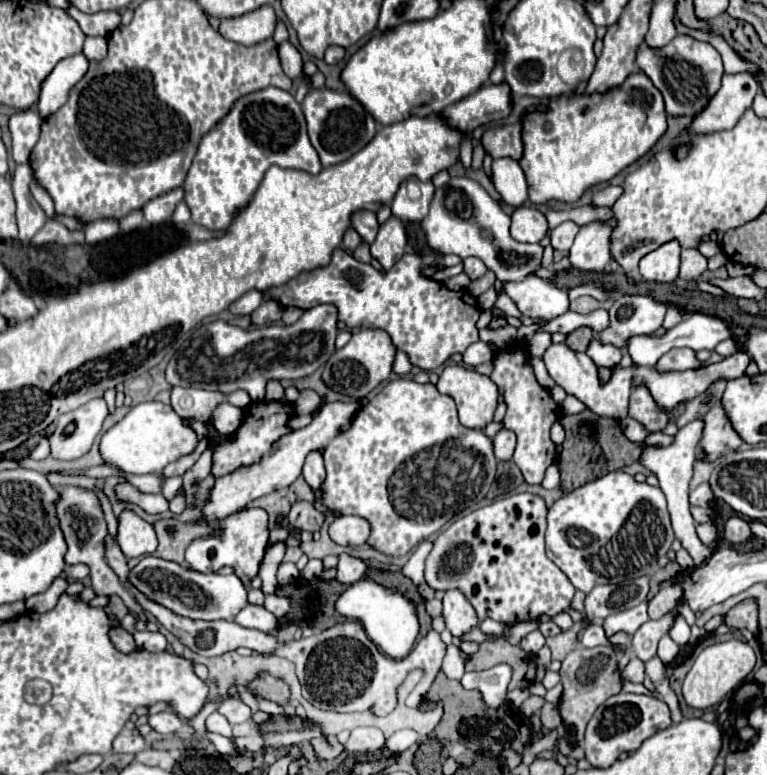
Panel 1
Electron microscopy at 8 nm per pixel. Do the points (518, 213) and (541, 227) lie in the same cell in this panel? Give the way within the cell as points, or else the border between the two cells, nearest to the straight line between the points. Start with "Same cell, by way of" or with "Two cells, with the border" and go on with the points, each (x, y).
Same cell, by way of (528, 223)

